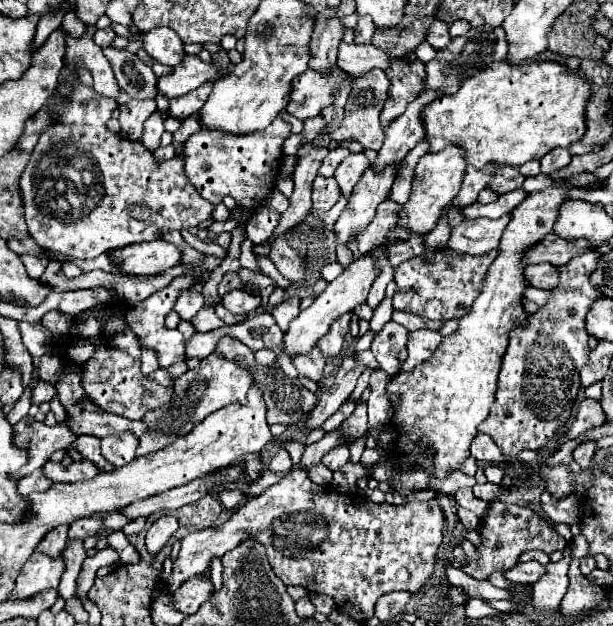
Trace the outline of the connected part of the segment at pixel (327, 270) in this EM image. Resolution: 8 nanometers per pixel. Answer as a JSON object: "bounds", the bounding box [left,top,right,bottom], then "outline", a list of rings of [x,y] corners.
{"bounds":[320,262,345,282],"outline":[[[338,262],[328,263],[322,267],[320,275],[324,280],[331,282],[337,276],[339,276],[339,274],[341,274],[344,269],[345,267],[342,264],[339,264]]]}

